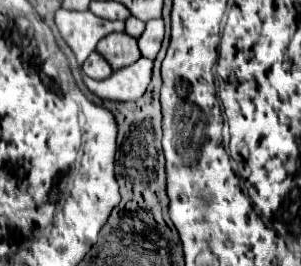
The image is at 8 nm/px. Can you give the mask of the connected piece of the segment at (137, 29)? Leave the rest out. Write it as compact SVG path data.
M131 16L131 18L125 22L125 32L131 34L131 36L135 36L135 38L139 38L139 36L143 34L143 30L145 30L145 22L137 20L135 16Z

